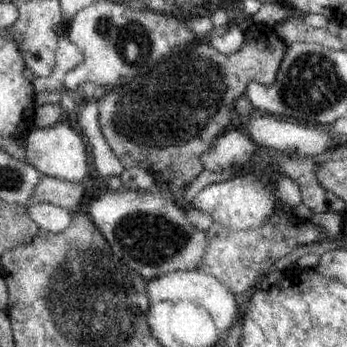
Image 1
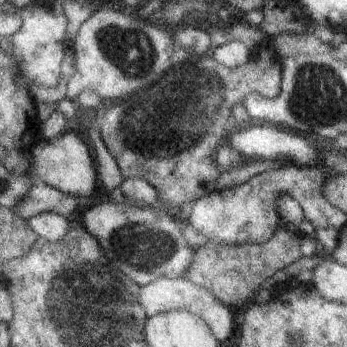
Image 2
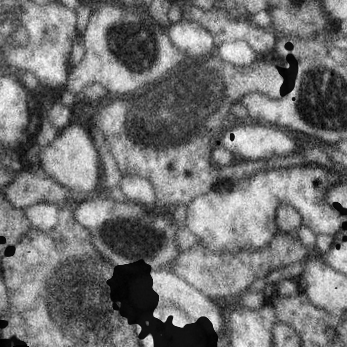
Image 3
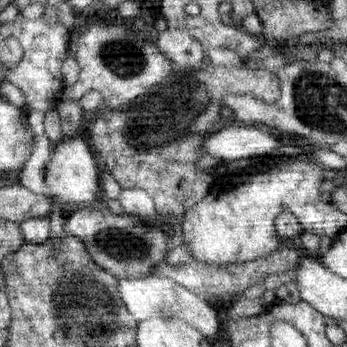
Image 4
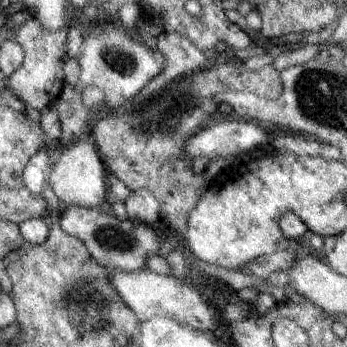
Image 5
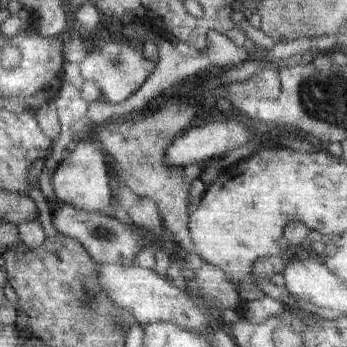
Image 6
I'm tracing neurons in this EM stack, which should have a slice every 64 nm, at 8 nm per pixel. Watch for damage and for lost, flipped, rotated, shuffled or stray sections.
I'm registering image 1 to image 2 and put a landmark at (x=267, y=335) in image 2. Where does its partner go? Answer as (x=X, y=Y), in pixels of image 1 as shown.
(x=267, y=323)

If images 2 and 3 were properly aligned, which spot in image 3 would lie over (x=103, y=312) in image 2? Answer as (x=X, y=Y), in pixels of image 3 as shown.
(x=97, y=304)

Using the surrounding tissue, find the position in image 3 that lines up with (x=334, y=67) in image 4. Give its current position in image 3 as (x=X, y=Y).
(x=341, y=66)

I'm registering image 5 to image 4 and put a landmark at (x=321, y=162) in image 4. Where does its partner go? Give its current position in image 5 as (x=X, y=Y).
(x=323, y=157)

